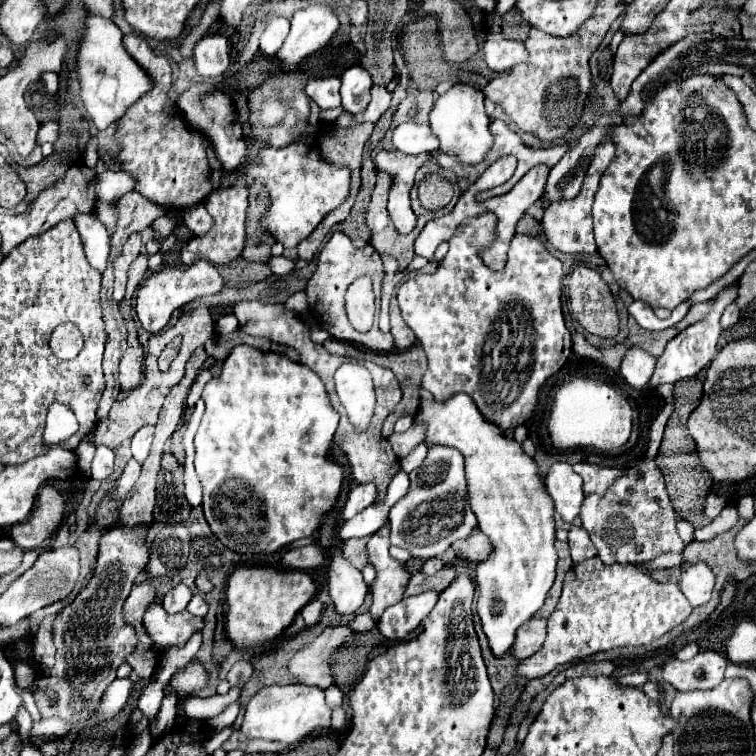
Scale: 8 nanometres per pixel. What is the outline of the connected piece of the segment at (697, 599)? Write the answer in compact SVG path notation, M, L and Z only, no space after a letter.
M682 564L682 576L678 580L684 596L692 606L700 606L710 600L714 588L714 574L706 564Z

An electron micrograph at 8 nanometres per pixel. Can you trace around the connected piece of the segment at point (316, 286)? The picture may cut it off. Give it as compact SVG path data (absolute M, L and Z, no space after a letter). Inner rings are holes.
M334 232L330 236L330 240L326 242L326 246L322 248L320 252L320 258L318 258L318 268L314 272L314 276L310 278L308 282L308 288L306 288L306 294L308 294L308 302L310 302L310 308L314 312L314 316L318 318L320 326L330 332L332 338L336 340L344 340L344 342L356 342L356 344L362 344L366 348L372 348L372 350L382 350L382 352L390 352L392 346L394 346L394 340L392 340L392 334L384 334L379 329L379 313L381 304L381 286L384 278L384 270L382 270L382 260L380 260L380 254L370 248L370 246L364 246L360 250L356 250L350 242L350 238L344 234L344 232ZM360 276L368 276L372 278L374 292L376 312L374 324L370 332L356 332L346 316L346 290L348 286L360 278Z

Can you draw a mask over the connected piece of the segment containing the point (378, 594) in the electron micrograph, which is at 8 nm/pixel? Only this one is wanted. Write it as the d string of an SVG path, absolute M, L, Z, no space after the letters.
M382 526L368 542L370 562L374 564L374 568L378 572L378 576L370 588L372 596L374 596L370 614L374 620L378 620L386 608L390 608L402 600L406 580L410 580L410 574L404 570L404 564L392 560L388 554L388 548L390 548L388 534L390 534L390 528Z

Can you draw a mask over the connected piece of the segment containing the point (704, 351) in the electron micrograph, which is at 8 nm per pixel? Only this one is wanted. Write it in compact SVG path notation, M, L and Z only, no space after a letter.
M732 284L730 288L724 288L724 290L718 294L718 298L716 298L714 308L710 310L710 314L708 314L704 320L700 320L700 322L688 326L686 330L682 330L678 336L674 336L674 338L666 344L666 350L664 350L664 354L658 358L656 370L654 370L654 374L652 374L650 382L648 382L650 388L656 388L656 386L668 384L668 382L672 384L672 382L678 382L678 380L682 380L682 378L692 378L692 376L696 376L702 368L706 368L706 366L712 362L712 358L716 356L718 336L720 336L720 332L722 332L722 330L720 330L720 316L722 316L722 312L724 312L724 308L726 308L728 304L732 304L734 296L736 296L736 284Z

